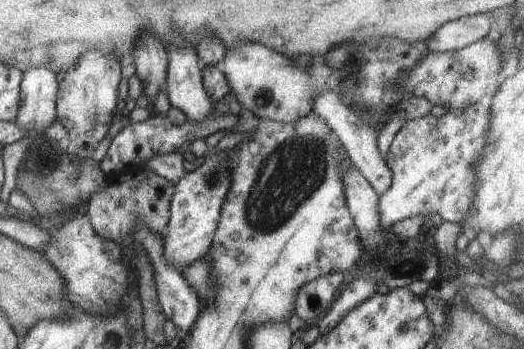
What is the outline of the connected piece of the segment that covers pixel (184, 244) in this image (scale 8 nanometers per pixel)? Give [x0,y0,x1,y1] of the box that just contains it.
[162,147,232,273]

